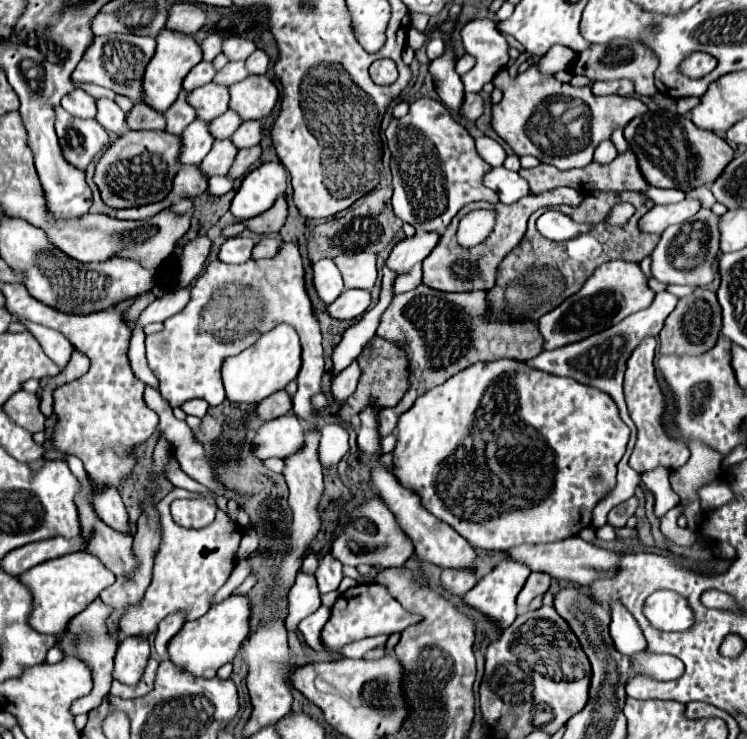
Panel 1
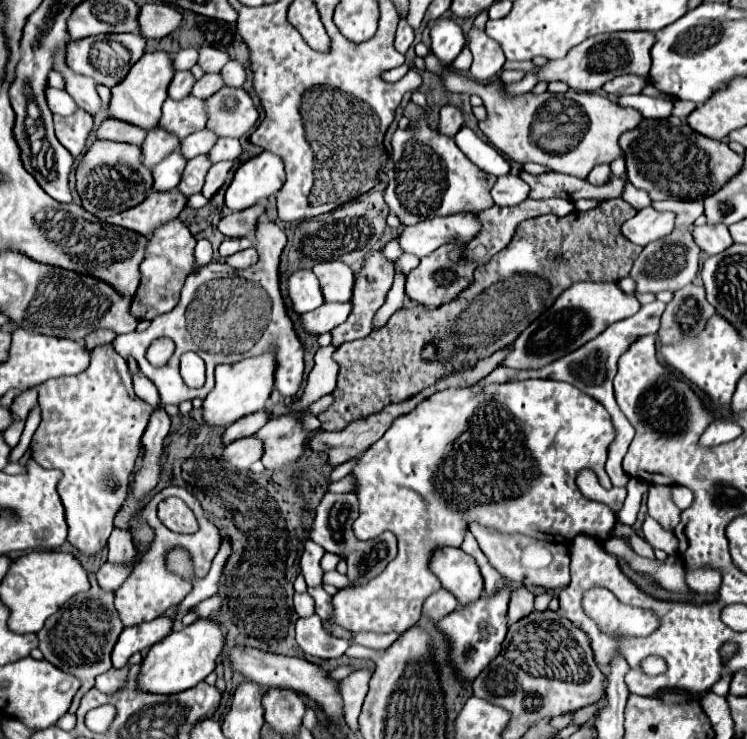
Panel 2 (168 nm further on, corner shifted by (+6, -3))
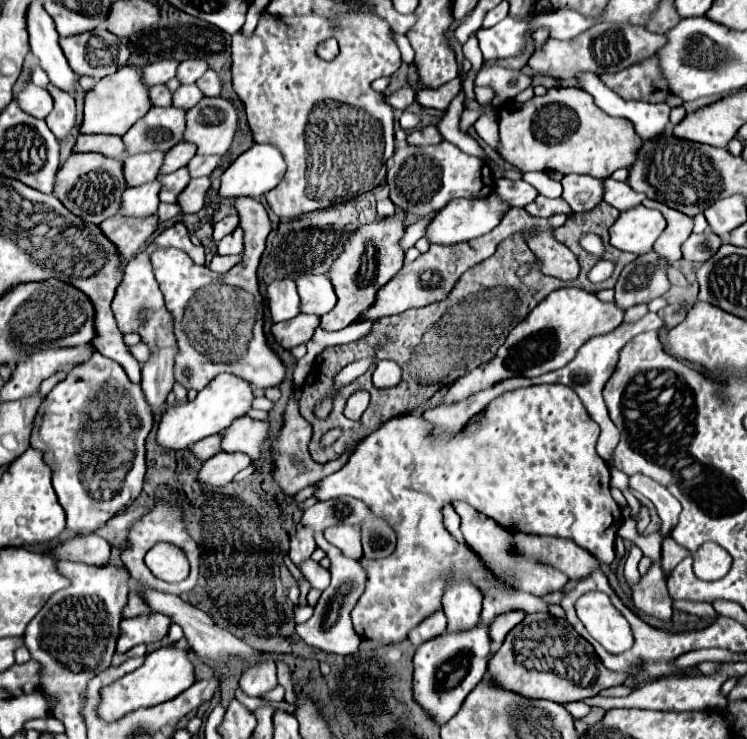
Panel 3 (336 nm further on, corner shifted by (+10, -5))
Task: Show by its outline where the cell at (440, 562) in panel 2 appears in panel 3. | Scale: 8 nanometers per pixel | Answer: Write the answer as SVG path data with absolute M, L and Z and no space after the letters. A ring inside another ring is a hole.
M450 582L442 596L442 610L448 618L448 632L470 630L480 622L482 594L470 582Z

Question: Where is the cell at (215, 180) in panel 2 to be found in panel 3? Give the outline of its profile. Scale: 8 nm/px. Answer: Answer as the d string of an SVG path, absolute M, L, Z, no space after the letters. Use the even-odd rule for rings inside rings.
M194 178L188 182L188 186L184 188L184 194L180 194L178 198L178 206L182 210L182 214L194 214L204 206L204 196L206 190L210 188L210 178Z

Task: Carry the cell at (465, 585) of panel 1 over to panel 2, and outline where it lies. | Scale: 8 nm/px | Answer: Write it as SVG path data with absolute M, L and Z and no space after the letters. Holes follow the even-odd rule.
M440 588L436 594L432 594L426 602L424 602L424 614L430 616L434 622L438 622L440 618L444 618L446 614L450 614L454 608L458 608L458 600L452 596L452 592Z

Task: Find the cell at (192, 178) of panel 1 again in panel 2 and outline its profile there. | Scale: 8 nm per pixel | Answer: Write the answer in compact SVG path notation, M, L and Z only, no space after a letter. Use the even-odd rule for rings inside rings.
M180 190L152 192L144 200L144 204L138 204L136 208L130 208L126 212L108 216L106 222L134 230L144 236L152 236L152 230L156 226L176 218L184 210L186 202L188 202L188 198Z

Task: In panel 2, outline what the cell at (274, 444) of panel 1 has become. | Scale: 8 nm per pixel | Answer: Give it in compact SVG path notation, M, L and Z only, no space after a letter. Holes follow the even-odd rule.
M246 436L244 440L234 440L224 448L224 458L238 470L248 470L252 462L260 460L264 452L264 444L260 444L260 438Z

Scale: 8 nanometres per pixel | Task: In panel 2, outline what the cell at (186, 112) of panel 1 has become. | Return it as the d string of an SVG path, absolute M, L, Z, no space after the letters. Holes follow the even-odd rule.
M164 128L150 130L142 144L142 160L144 166L154 168L164 156L174 152L180 146L180 140L172 136L172 132L164 132Z

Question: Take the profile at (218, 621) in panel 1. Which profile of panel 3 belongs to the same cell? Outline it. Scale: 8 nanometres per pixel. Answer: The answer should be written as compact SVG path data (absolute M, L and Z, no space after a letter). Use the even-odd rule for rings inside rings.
M182 640L174 646L160 646L158 650L146 656L146 662L140 668L100 690L100 706L96 712L104 722L114 722L132 710L168 702L178 694L182 694L192 684L194 684L194 666L186 654L186 642Z

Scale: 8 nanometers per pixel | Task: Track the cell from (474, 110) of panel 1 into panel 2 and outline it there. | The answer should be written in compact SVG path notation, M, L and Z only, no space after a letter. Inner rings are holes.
M444 106L440 110L438 130L446 136L456 136L456 132L464 126L464 114L458 106Z

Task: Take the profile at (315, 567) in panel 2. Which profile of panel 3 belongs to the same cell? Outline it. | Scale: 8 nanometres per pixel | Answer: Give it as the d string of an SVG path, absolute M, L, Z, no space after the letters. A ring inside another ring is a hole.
M300 528L292 538L290 538L290 560L294 564L300 564L304 560L310 558L310 554L314 552L316 542L314 542L314 534L310 528Z

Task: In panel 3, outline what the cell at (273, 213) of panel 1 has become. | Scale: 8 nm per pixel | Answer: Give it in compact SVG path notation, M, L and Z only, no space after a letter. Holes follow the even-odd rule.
M230 214L214 224L214 242L220 242L224 236L228 236L238 226L238 214Z

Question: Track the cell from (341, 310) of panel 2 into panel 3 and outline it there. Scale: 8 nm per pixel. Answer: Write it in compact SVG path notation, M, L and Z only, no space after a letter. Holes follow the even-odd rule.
M298 314L296 318L292 320L286 320L286 322L278 322L272 326L272 336L274 340L286 348L286 350L292 350L294 346L300 346L300 344L306 344L316 326L320 324L320 318L318 316L308 316L308 314Z

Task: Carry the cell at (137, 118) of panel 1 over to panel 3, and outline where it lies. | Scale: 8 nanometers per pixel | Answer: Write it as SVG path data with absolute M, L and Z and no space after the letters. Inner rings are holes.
M78 136L72 152L100 152L108 158L122 158L124 144L120 136Z

